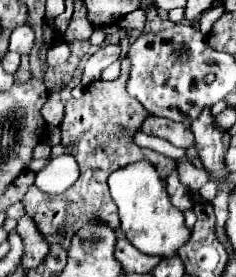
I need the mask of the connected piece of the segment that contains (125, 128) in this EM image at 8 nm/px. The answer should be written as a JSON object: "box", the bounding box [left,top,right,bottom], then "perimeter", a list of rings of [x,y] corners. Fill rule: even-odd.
{"box":[22,58,176,250],"perimeter":[[[123,58],[118,80],[114,80],[114,82],[98,80],[84,88],[82,100],[72,98],[70,102],[66,102],[66,116],[60,124],[62,144],[68,148],[68,154],[72,154],[78,160],[80,178],[60,196],[42,194],[42,190],[32,186],[28,190],[28,194],[22,198],[26,214],[30,218],[34,218],[38,232],[50,244],[62,244],[68,250],[74,232],[78,232],[78,228],[82,228],[82,224],[86,224],[86,220],[90,220],[90,218],[102,220],[104,224],[110,224],[110,228],[118,230],[120,218],[118,218],[116,204],[110,198],[106,180],[114,170],[134,162],[136,154],[142,154],[142,158],[148,160],[158,172],[164,172],[164,180],[166,180],[166,176],[170,176],[170,172],[176,170],[176,160],[162,156],[154,150],[140,148],[132,142],[134,134],[140,130],[148,112],[146,112],[146,108],[142,108],[142,104],[138,104],[138,100],[134,100],[126,92],[130,67],[130,60]]]}

